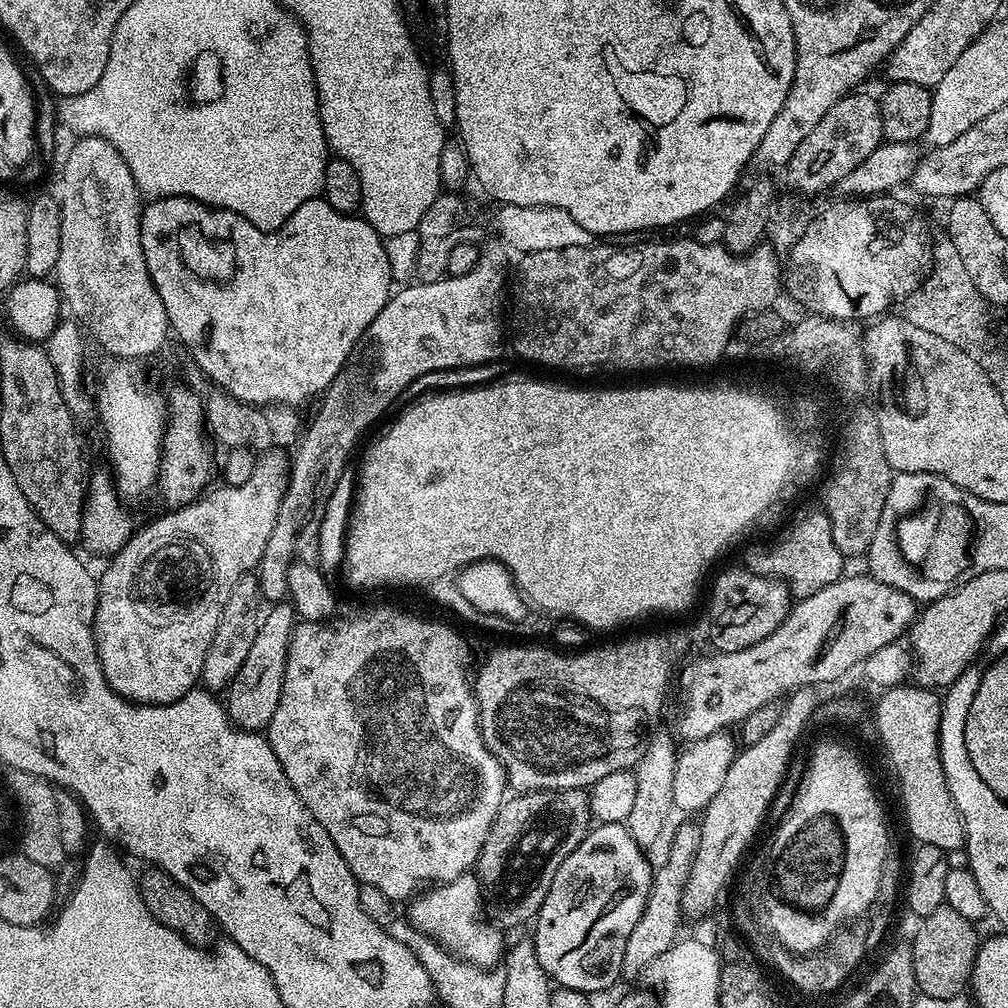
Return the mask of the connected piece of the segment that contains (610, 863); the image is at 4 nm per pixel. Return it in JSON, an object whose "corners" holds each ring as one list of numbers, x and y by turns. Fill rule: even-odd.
{"corners":[[600,822,567,856,562,866,558,866,554,882,534,921,538,962,553,985,593,994,606,991,616,979,621,979,626,940,641,918,651,890,654,868,648,865,644,856,647,856,645,849,628,833,623,823]]}

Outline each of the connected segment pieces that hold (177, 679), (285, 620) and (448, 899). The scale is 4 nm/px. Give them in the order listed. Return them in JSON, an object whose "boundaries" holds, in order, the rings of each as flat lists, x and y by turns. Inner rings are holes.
{"boundaries":[[[269,450,257,459,254,474,250,474,250,482,242,482,242,486,224,484,219,486,220,488,213,487,211,491,193,500,192,503,184,504,175,510,165,511,165,516,150,521,141,532,140,529,133,531,126,546,122,546,122,550,105,563,108,565,105,566,104,573,99,573,96,589,96,623,94,625,96,649,100,655,100,665,106,682,123,700,131,700,134,704,169,704,197,687,203,659,206,658,211,639,214,638,214,632,218,629,218,622,226,600,234,589,235,583,259,565,269,541,271,524,278,518,279,506,288,486,290,460,287,455,284,457,282,453,276,451]],[[273,603,263,613,260,621,260,629,250,654,246,656,238,674,226,689,228,696,228,716,237,728,246,732,260,732,267,729,270,718,274,718,274,710,278,710,278,698,282,698,282,686,284,685,284,671,288,661,288,643,295,630,298,617,291,603]],[[472,874,454,878,449,884,429,887,407,905,407,923,434,938,450,955,479,968,495,968,506,952,505,933,486,919,486,900,483,895,480,897,480,892,482,885]]]}

